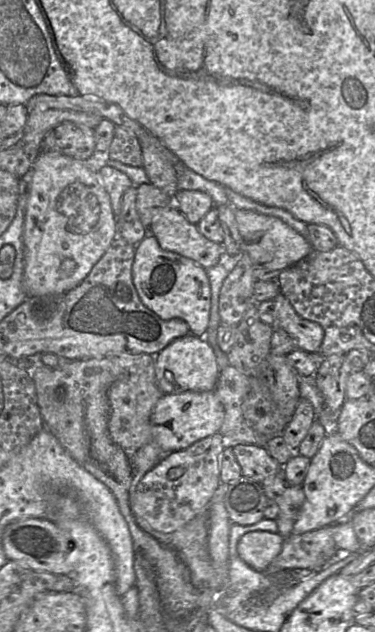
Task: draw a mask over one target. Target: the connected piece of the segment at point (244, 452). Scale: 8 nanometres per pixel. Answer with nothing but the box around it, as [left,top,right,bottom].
[232,444,281,484]

